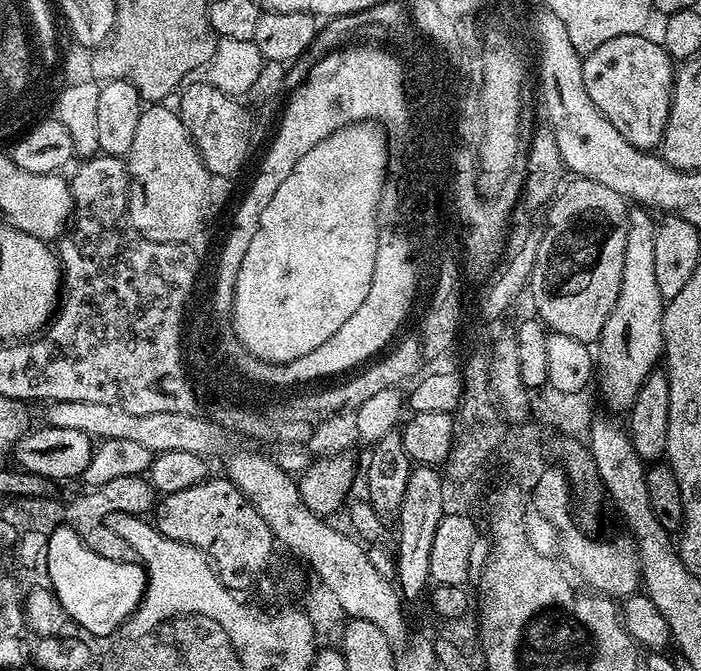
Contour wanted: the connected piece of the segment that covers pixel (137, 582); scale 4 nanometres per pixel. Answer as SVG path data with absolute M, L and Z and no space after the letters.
M57 525L54 535L45 541L44 567L50 578L49 585L56 594L56 600L64 608L69 619L94 636L113 635L139 607L147 588L147 571L140 563L120 563L107 560L92 552L80 540L69 525Z

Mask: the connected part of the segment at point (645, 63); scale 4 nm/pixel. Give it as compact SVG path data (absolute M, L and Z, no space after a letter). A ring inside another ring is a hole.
M647 35L619 36L602 42L584 61L584 89L590 94L590 102L598 106L608 119L630 142L630 146L652 150L664 137L666 122L672 105L674 61L664 49L663 43L647 40Z

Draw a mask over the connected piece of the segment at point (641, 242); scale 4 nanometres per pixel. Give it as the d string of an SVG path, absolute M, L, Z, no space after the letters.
M632 206L628 209L626 258L622 258L622 286L618 290L618 302L614 302L614 310L610 310L610 318L606 318L606 326L602 326L602 334L594 348L594 380L597 385L600 383L600 396L613 408L613 413L623 413L632 407L642 382L664 354L662 318L666 301L658 290L658 278L654 275L654 246L658 224L657 221L652 221L652 216L653 213L643 206Z

